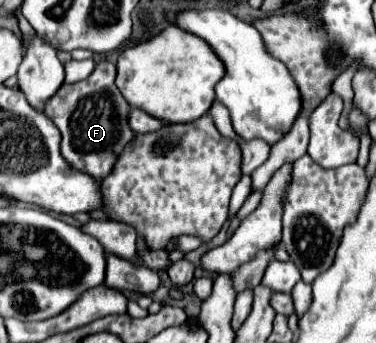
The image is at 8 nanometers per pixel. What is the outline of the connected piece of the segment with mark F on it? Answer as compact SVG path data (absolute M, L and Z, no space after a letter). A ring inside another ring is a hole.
M108 60L98 62L94 72L80 82L64 84L60 94L52 98L52 104L46 108L46 116L62 132L62 154L64 158L82 172L88 172L94 178L106 178L112 174L120 152L132 142L134 130L130 128L128 116L132 104L116 88L116 66Z

